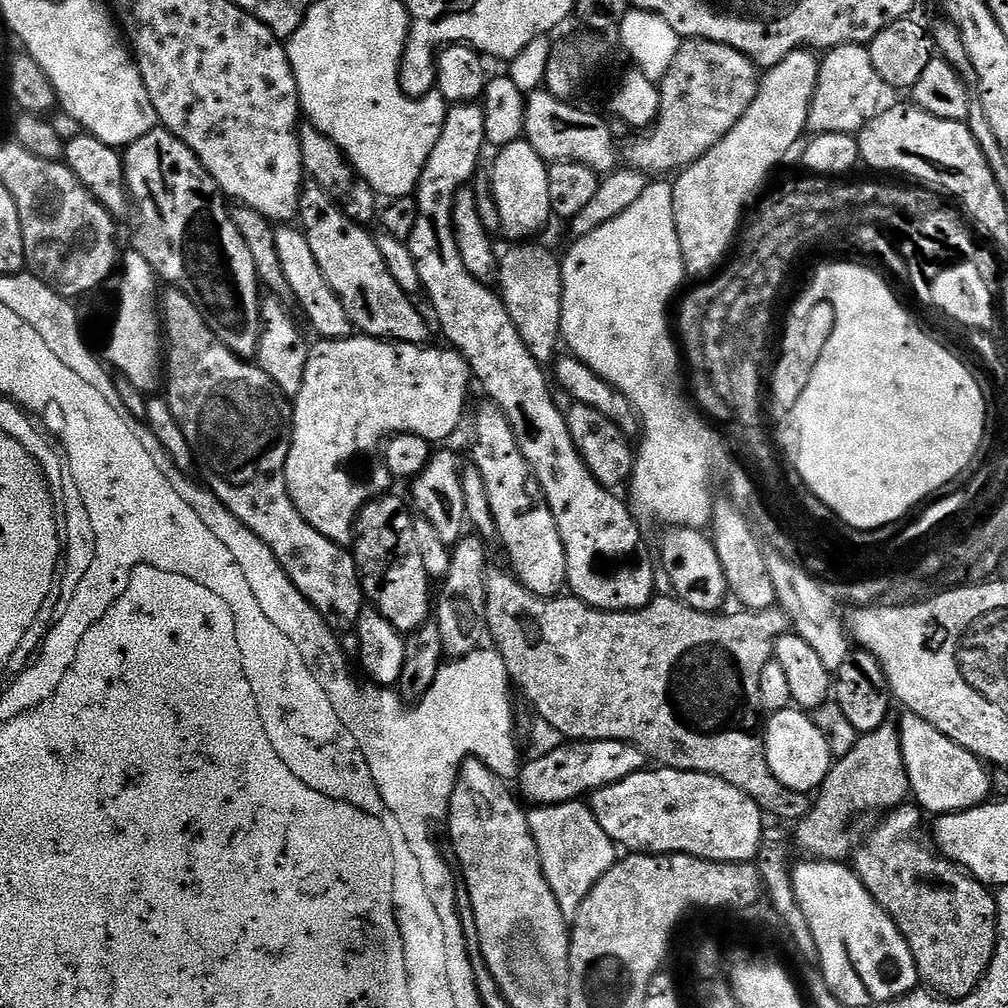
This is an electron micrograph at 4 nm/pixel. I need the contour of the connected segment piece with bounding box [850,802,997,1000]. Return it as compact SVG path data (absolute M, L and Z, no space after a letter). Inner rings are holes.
M905 802L885 811L880 821L872 828L872 833L865 838L864 841L855 845L854 851L850 856L850 864L854 869L856 877L866 886L866 890L878 902L878 906L882 906L882 910L892 919L898 926L898 930L902 934L902 938L906 938L906 942L910 946L910 954L914 954L914 962L916 969L920 975L920 984L925 989L931 990L933 993L939 994L941 997L949 1000L961 1000L975 990L982 982L982 978L986 974L986 970L990 966L990 962L994 958L994 950L996 949L996 898L993 889L986 884L980 884L974 877L971 876L959 864L945 859L940 855L939 851L931 843L924 841L924 836L920 833L920 816L922 812L915 803Z

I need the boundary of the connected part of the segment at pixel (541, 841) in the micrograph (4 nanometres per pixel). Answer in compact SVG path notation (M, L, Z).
M583 801L533 807L528 812L528 825L538 846L544 877L558 901L583 899L593 883L607 875L618 859L618 846L602 830L589 805Z

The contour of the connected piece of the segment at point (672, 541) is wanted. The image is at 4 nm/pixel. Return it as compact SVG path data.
M669 527L664 536L664 545L658 552L658 560L662 570L670 578L671 591L675 599L682 601L699 612L719 613L724 599L729 599L726 574L722 570L722 562L718 562L718 550L714 550L711 535L699 528Z

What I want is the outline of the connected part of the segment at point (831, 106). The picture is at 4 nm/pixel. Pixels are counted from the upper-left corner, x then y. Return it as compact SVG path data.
M844 44L840 48L831 49L825 56L828 57L820 60L808 128L816 134L859 133L881 111L880 91L885 91L886 86L878 78L878 70L874 70L874 62L870 62L870 54L863 44Z

